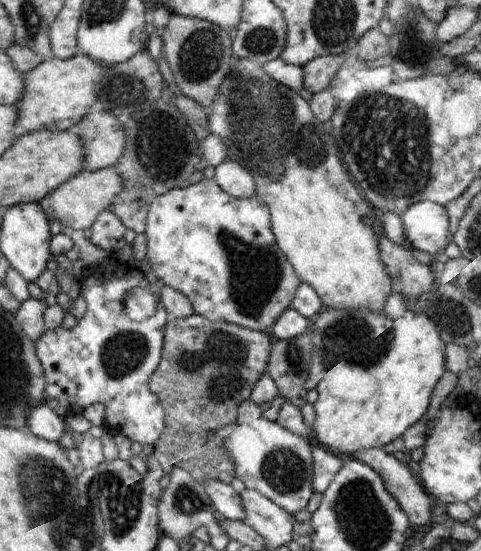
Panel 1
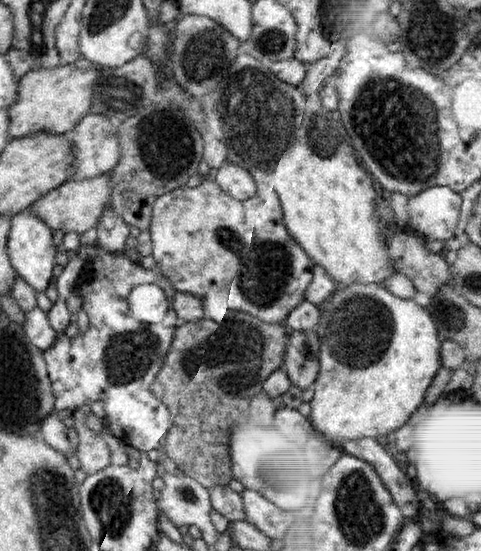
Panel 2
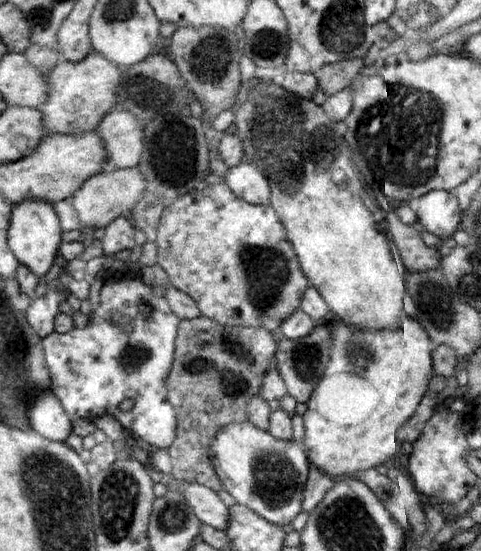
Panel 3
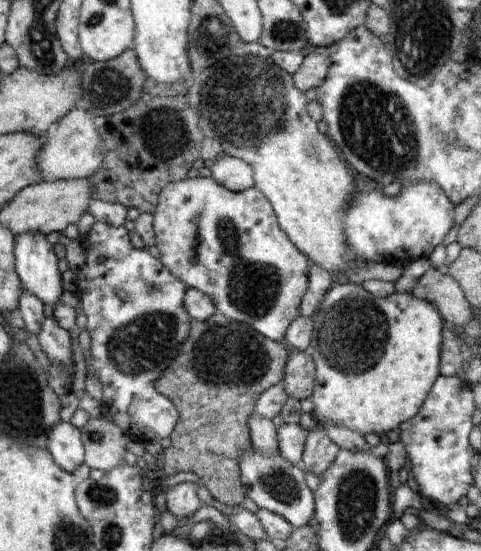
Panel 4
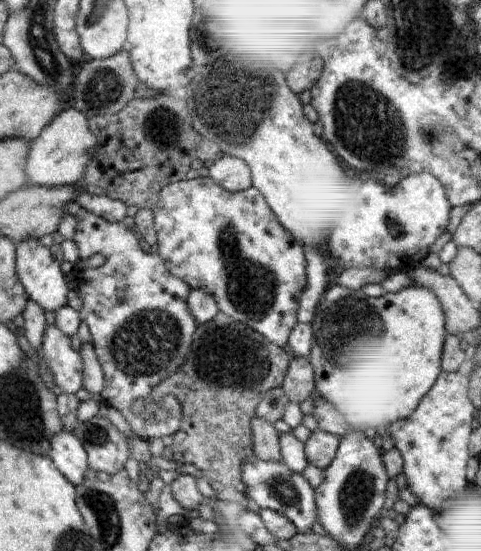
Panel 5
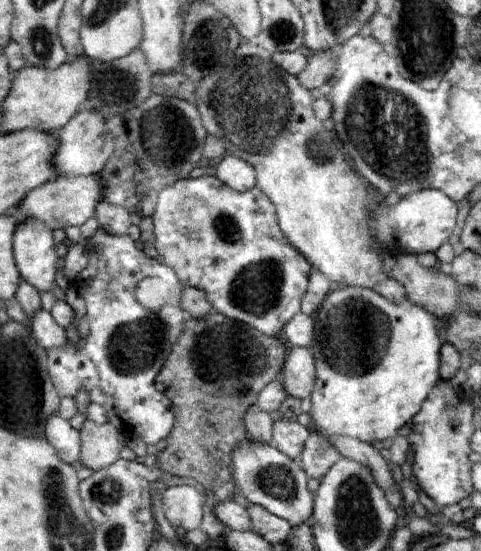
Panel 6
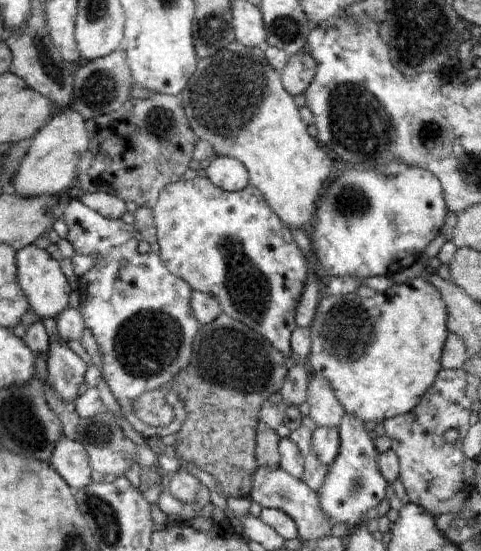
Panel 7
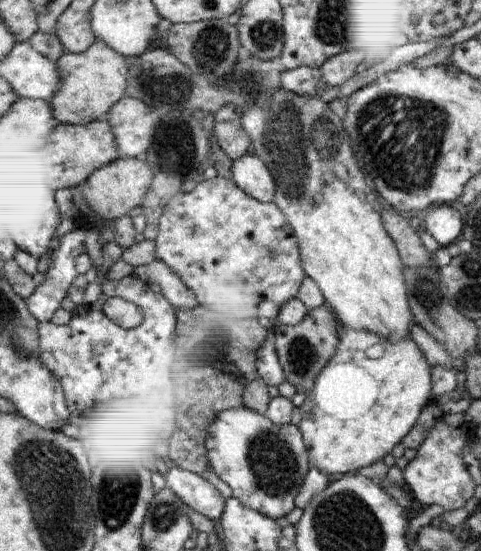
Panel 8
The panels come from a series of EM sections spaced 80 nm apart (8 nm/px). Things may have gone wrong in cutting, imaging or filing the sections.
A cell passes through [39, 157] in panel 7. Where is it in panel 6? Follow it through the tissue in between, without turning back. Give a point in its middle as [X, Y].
[86, 146]

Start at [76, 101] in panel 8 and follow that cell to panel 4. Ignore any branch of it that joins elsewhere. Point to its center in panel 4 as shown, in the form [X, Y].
[28, 102]

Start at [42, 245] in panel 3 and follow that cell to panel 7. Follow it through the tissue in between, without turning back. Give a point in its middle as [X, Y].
[41, 279]

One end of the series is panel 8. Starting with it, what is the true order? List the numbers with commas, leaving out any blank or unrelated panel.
8, 3, 1, 2, 6, 4, 5, 7

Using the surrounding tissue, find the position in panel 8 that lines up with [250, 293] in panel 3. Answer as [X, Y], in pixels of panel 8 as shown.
[249, 284]

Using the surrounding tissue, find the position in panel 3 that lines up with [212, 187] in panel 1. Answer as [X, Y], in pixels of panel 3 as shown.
[222, 191]

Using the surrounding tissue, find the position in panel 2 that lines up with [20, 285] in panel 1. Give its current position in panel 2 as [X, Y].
[25, 288]

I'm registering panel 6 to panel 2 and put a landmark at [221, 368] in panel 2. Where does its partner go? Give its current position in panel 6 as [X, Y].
[217, 376]

